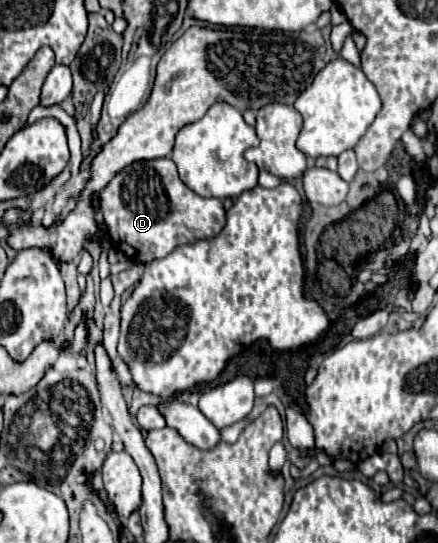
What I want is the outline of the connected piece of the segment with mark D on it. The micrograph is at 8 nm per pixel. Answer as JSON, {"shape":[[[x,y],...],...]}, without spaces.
{"shape":[[[170,157],[138,161],[120,171],[102,191],[102,213],[110,227],[112,245],[136,263],[148,263],[170,255],[178,245],[214,237],[226,223],[222,201],[190,191],[180,181],[176,163]]]}

